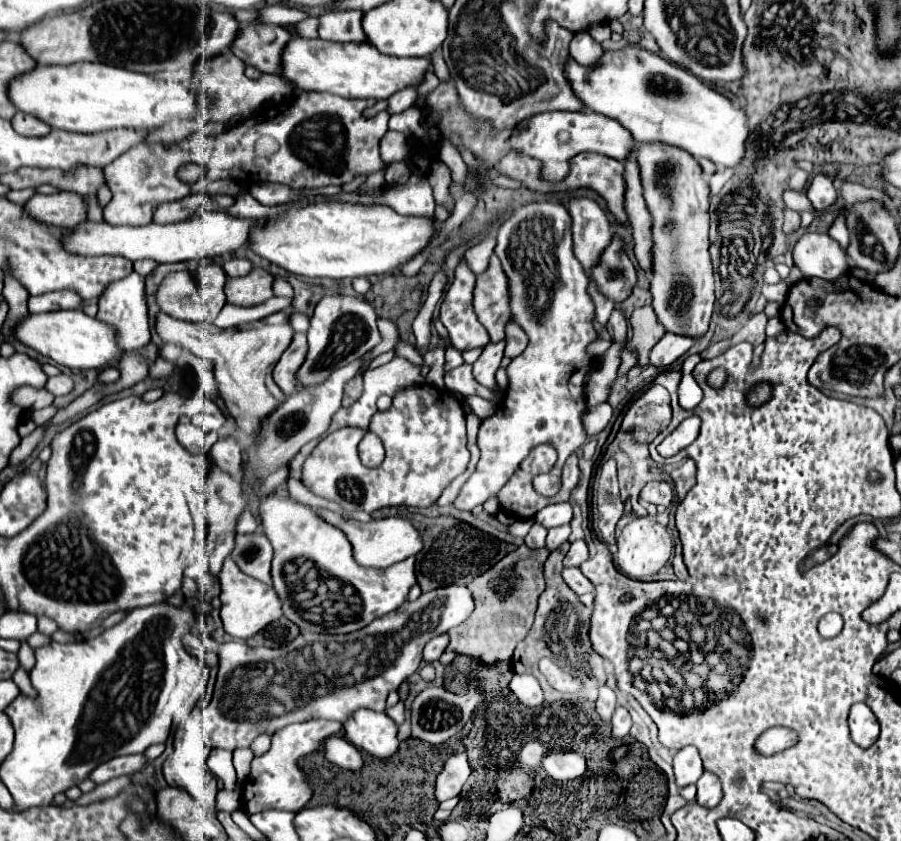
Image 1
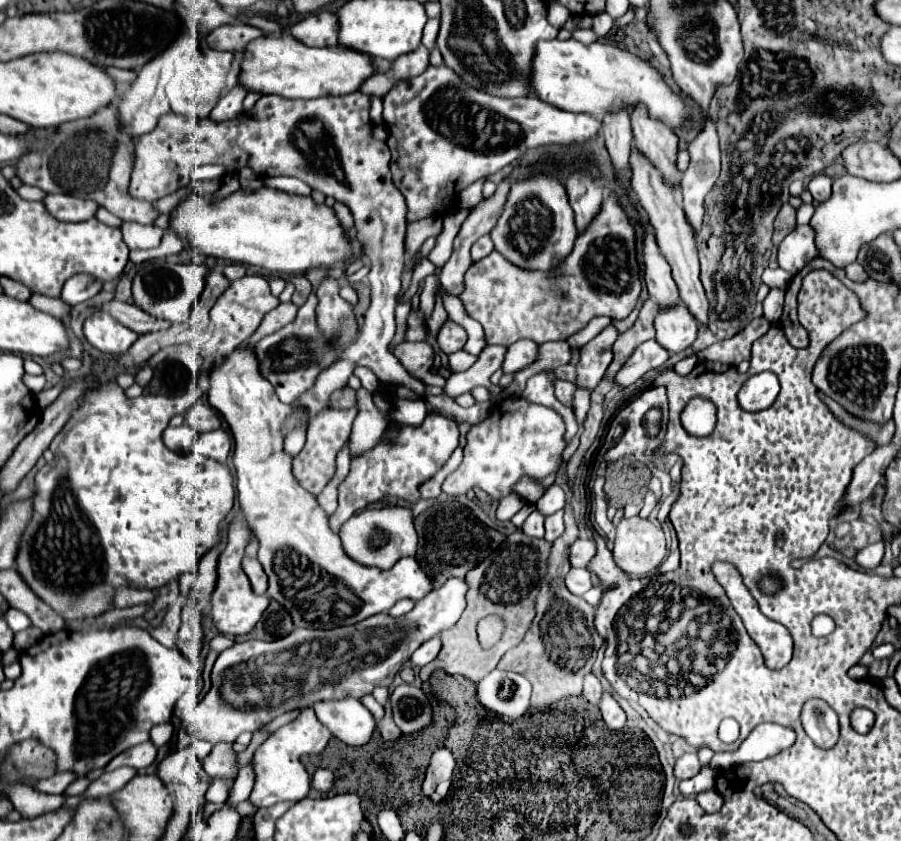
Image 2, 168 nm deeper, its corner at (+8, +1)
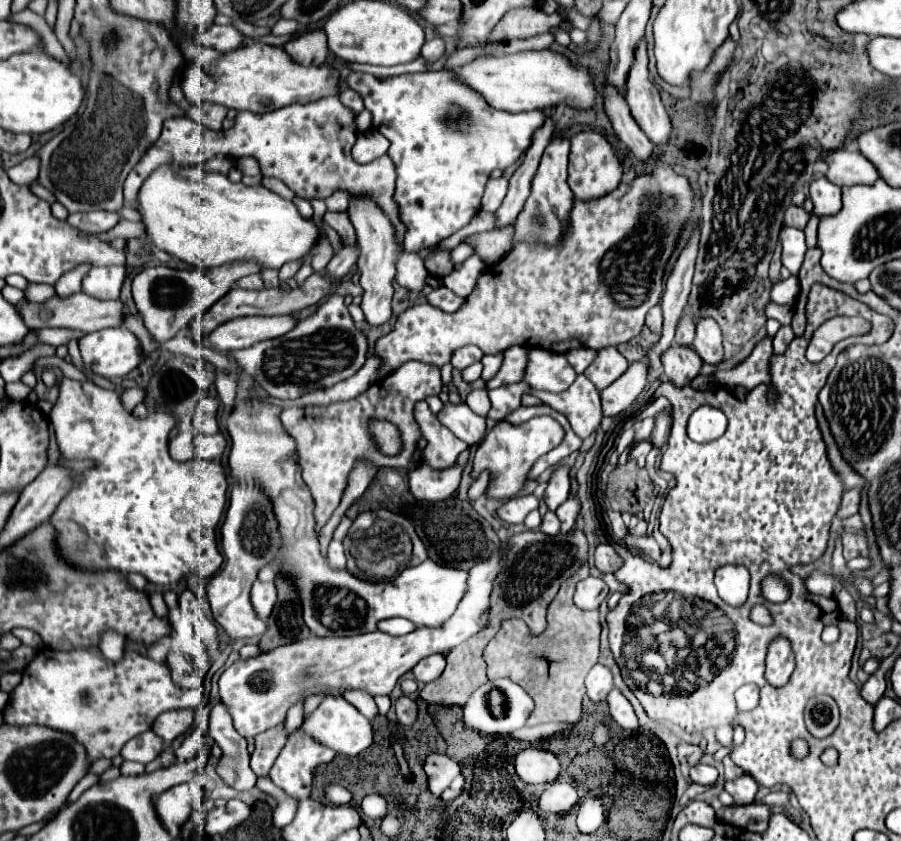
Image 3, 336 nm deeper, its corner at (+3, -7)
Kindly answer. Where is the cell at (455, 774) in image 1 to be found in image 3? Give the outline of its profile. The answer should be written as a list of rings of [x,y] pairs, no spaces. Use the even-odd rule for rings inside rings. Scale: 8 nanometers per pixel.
[[[430,754],[426,758],[424,770],[428,774],[428,786],[434,796],[440,796],[450,786],[450,782],[460,774],[460,766],[444,754]]]

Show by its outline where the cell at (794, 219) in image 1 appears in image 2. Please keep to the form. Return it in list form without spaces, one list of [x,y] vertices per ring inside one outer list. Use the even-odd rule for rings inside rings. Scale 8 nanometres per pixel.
[[[787,202],[781,206],[781,210],[777,214],[777,220],[775,220],[775,232],[773,232],[773,244],[775,246],[783,240],[783,236],[787,232],[791,232],[795,228],[795,212],[797,210]]]

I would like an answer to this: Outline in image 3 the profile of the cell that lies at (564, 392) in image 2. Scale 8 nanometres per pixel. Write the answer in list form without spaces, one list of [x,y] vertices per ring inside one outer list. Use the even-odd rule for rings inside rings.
[[[542,348],[528,350],[528,364],[524,372],[524,382],[528,382],[534,390],[546,390],[560,394],[564,392],[576,378],[576,372],[566,362],[562,354],[548,352]]]

